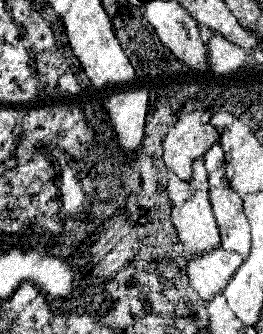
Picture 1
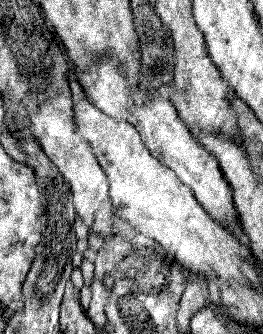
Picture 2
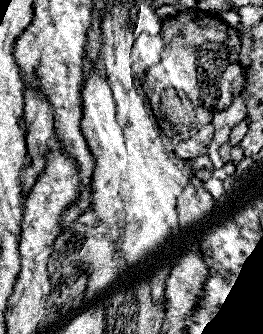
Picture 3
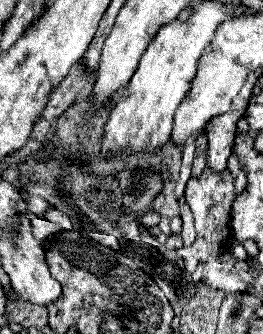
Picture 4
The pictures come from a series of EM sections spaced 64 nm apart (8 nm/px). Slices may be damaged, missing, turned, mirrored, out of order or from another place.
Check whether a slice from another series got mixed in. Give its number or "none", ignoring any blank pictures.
1

